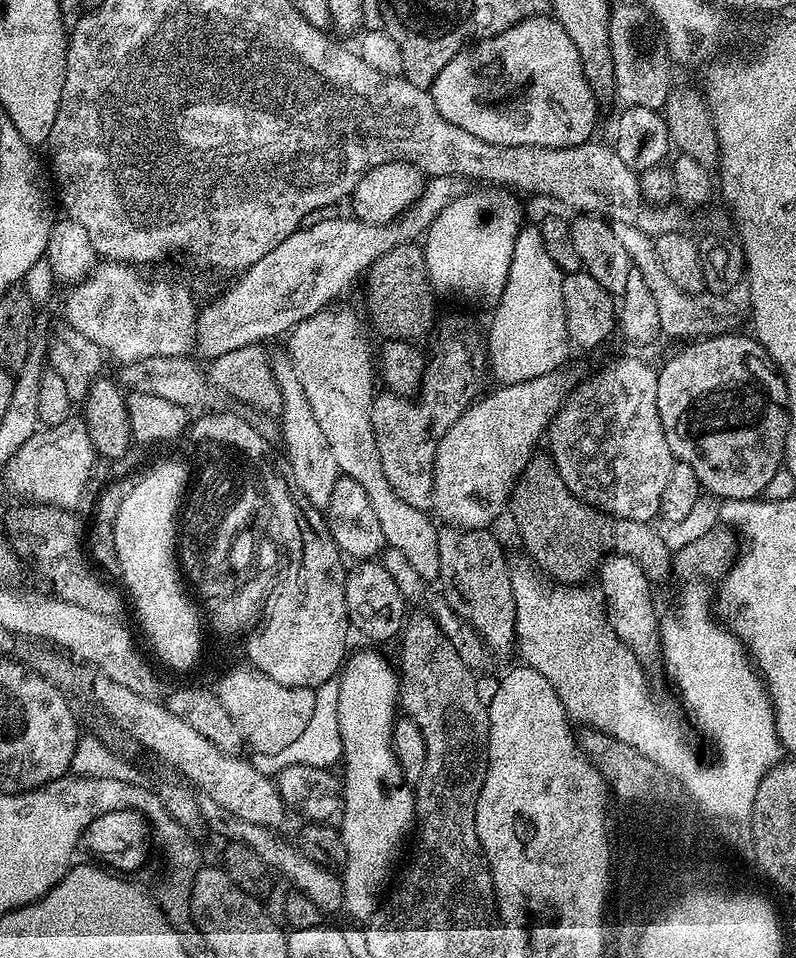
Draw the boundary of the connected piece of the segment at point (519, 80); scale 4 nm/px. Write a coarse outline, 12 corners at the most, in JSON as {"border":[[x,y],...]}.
{"border":[[548,14],[466,46],[430,91],[498,146],[587,144],[598,101]]}

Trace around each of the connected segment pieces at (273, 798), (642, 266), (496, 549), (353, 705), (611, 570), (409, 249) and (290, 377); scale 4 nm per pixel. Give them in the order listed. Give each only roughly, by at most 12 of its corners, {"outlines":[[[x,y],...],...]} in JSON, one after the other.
{"outlines":[[[103,674],[92,696],[189,785],[263,828],[283,822],[273,777],[222,754],[159,699]],[[612,224],[658,306],[665,337],[695,342],[739,329],[727,295],[678,290],[653,237]],[[439,529],[438,587],[489,653],[516,644],[503,546]],[[355,652],[338,676],[343,911],[382,903],[416,801],[392,749],[397,669]],[[605,556],[608,625],[641,658],[657,655],[653,581],[639,560]],[[419,243],[372,263],[364,296],[384,340],[420,342],[438,296]],[[272,360],[298,490],[324,510],[342,475],[291,360]]]}

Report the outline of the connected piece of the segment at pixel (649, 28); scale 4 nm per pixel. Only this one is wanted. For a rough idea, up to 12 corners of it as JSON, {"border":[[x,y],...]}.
{"border":[[643,3],[608,13],[617,101],[663,109],[668,43]]}

